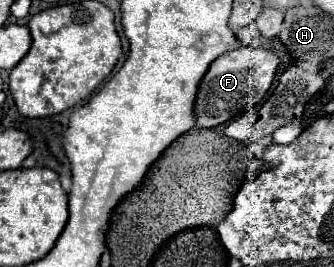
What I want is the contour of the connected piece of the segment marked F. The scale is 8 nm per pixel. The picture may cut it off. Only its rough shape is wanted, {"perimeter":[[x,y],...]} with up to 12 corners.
{"perimeter":[[242,45],[200,81],[194,127],[210,129],[260,103],[278,57]]}

